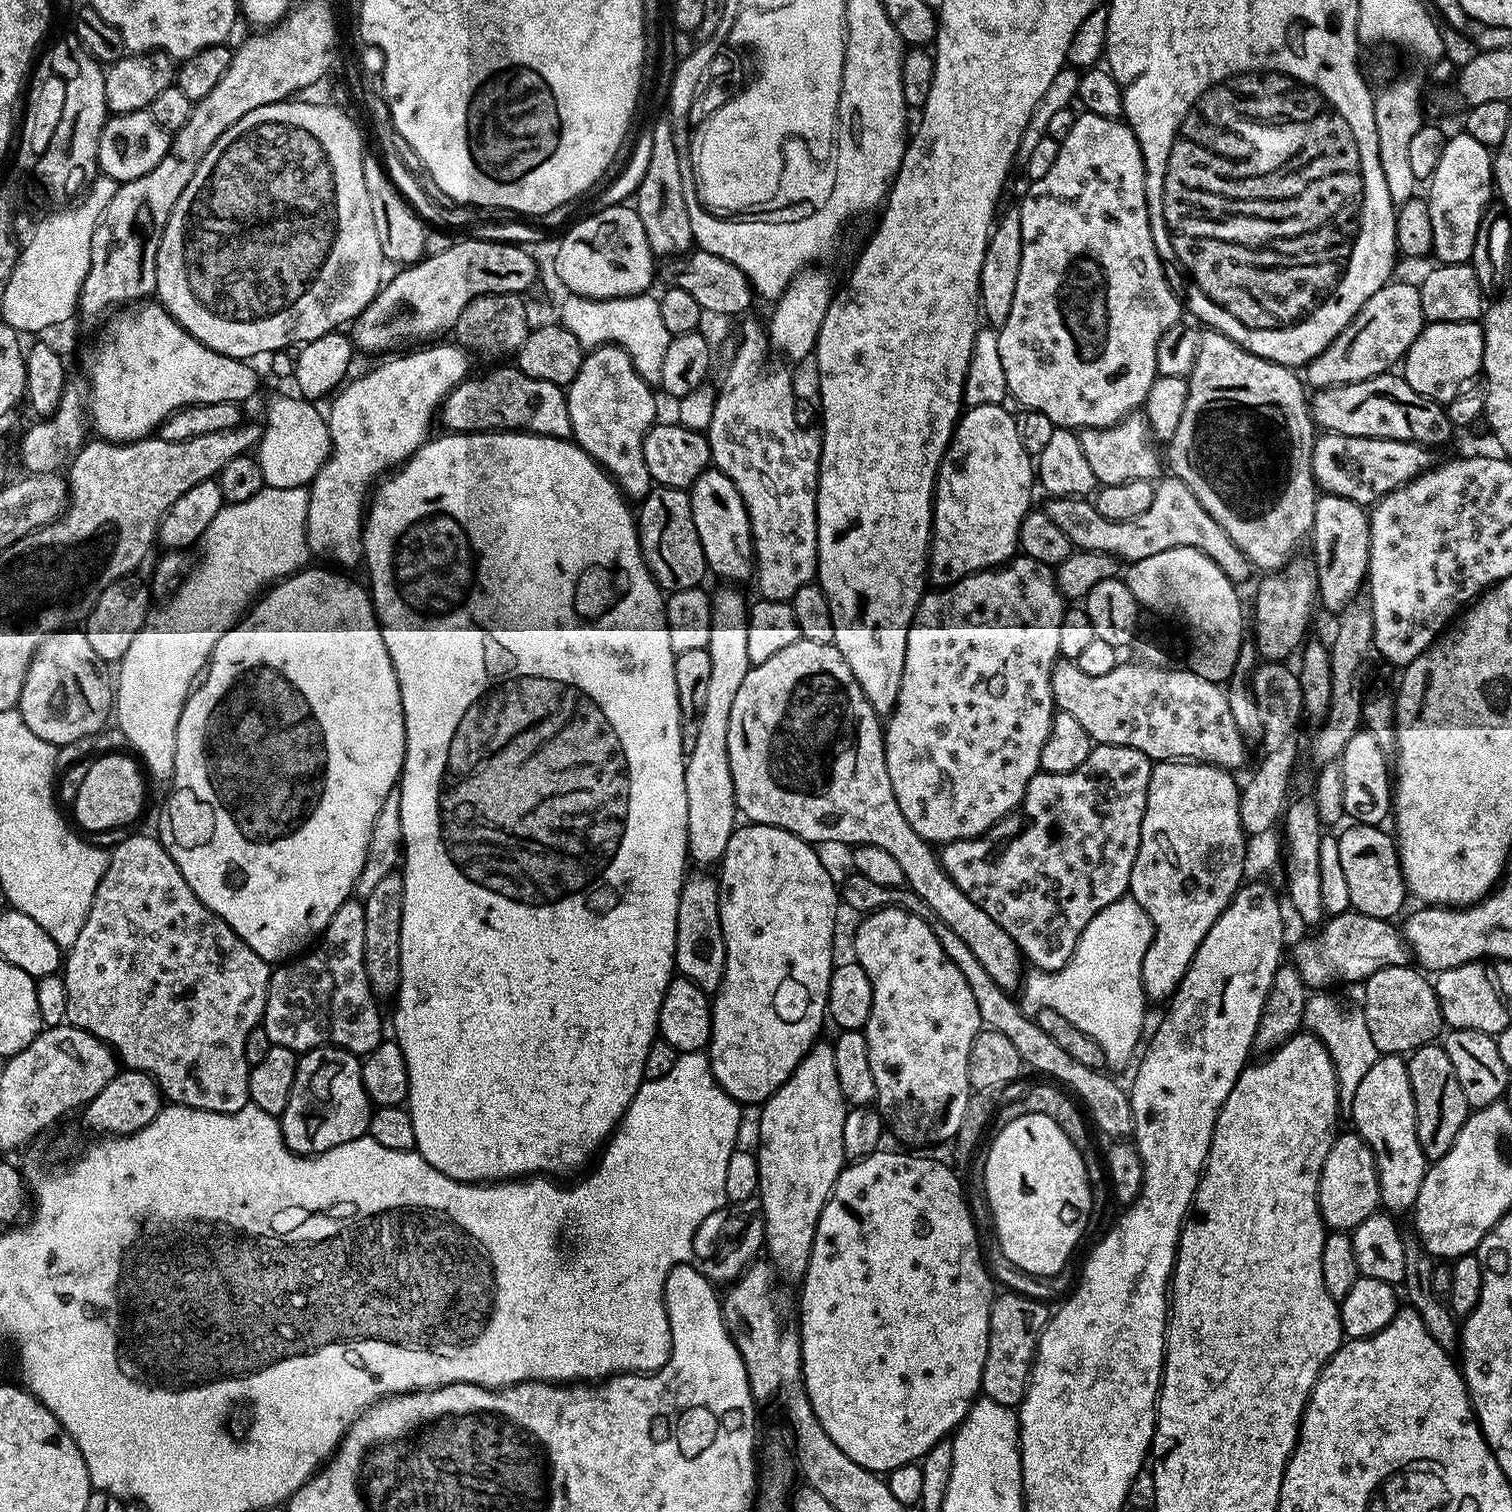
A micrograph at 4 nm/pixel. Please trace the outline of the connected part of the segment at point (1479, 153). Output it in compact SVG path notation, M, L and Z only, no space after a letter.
M1462 130L1447 141L1446 168L1448 164L1448 192L1440 196L1440 201L1429 203L1430 218L1434 242L1432 251L1435 259L1442 264L1467 264L1471 261L1474 242L1478 230L1485 223L1484 211L1488 208L1492 196L1494 200L1494 177L1492 165L1493 153L1482 142L1470 138Z

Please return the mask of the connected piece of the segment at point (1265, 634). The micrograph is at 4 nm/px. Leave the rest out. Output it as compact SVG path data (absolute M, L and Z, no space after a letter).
M1293 558L1278 572L1267 573L1256 588L1256 651L1265 661L1284 662L1292 651L1305 643L1312 624L1312 611L1318 608L1318 578L1311 559Z

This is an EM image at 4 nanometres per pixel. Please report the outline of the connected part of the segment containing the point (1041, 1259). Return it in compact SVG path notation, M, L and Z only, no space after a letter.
M1023 1116L1007 1121L992 1140L984 1160L984 1192L992 1207L996 1236L1000 1239L1003 1258L1014 1269L1034 1277L1054 1275L1069 1263L1076 1243L1084 1236L1088 1215L1094 1209L1090 1173L1084 1164L1085 1153L1075 1148L1068 1135L1049 1116Z

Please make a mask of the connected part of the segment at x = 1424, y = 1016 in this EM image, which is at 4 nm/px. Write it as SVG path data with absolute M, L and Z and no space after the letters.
M1390 966L1363 981L1363 988L1366 1027L1380 1054L1411 1054L1441 1035L1440 1028L1445 1027L1445 1022L1433 981L1423 971L1412 966Z

